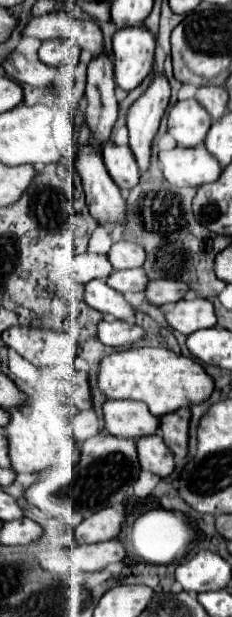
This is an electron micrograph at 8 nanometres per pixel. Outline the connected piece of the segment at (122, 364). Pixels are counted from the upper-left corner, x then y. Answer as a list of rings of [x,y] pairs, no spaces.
[[[134,347],[128,351],[112,353],[100,363],[98,385],[108,395],[108,399],[144,401],[150,413],[156,417],[168,415],[180,407],[200,405],[210,399],[214,391],[214,379],[198,361],[176,355],[174,351],[162,347]]]

